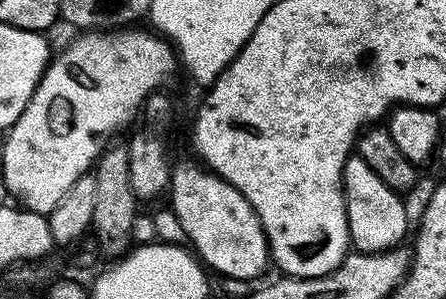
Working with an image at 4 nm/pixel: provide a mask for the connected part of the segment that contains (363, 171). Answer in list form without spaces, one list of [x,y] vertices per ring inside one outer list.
[[[352,155],[346,161],[342,172],[342,194],[346,200],[350,243],[357,252],[382,253],[405,242],[402,240],[406,237],[410,221],[406,218],[406,205],[401,201],[403,198],[357,155]]]

